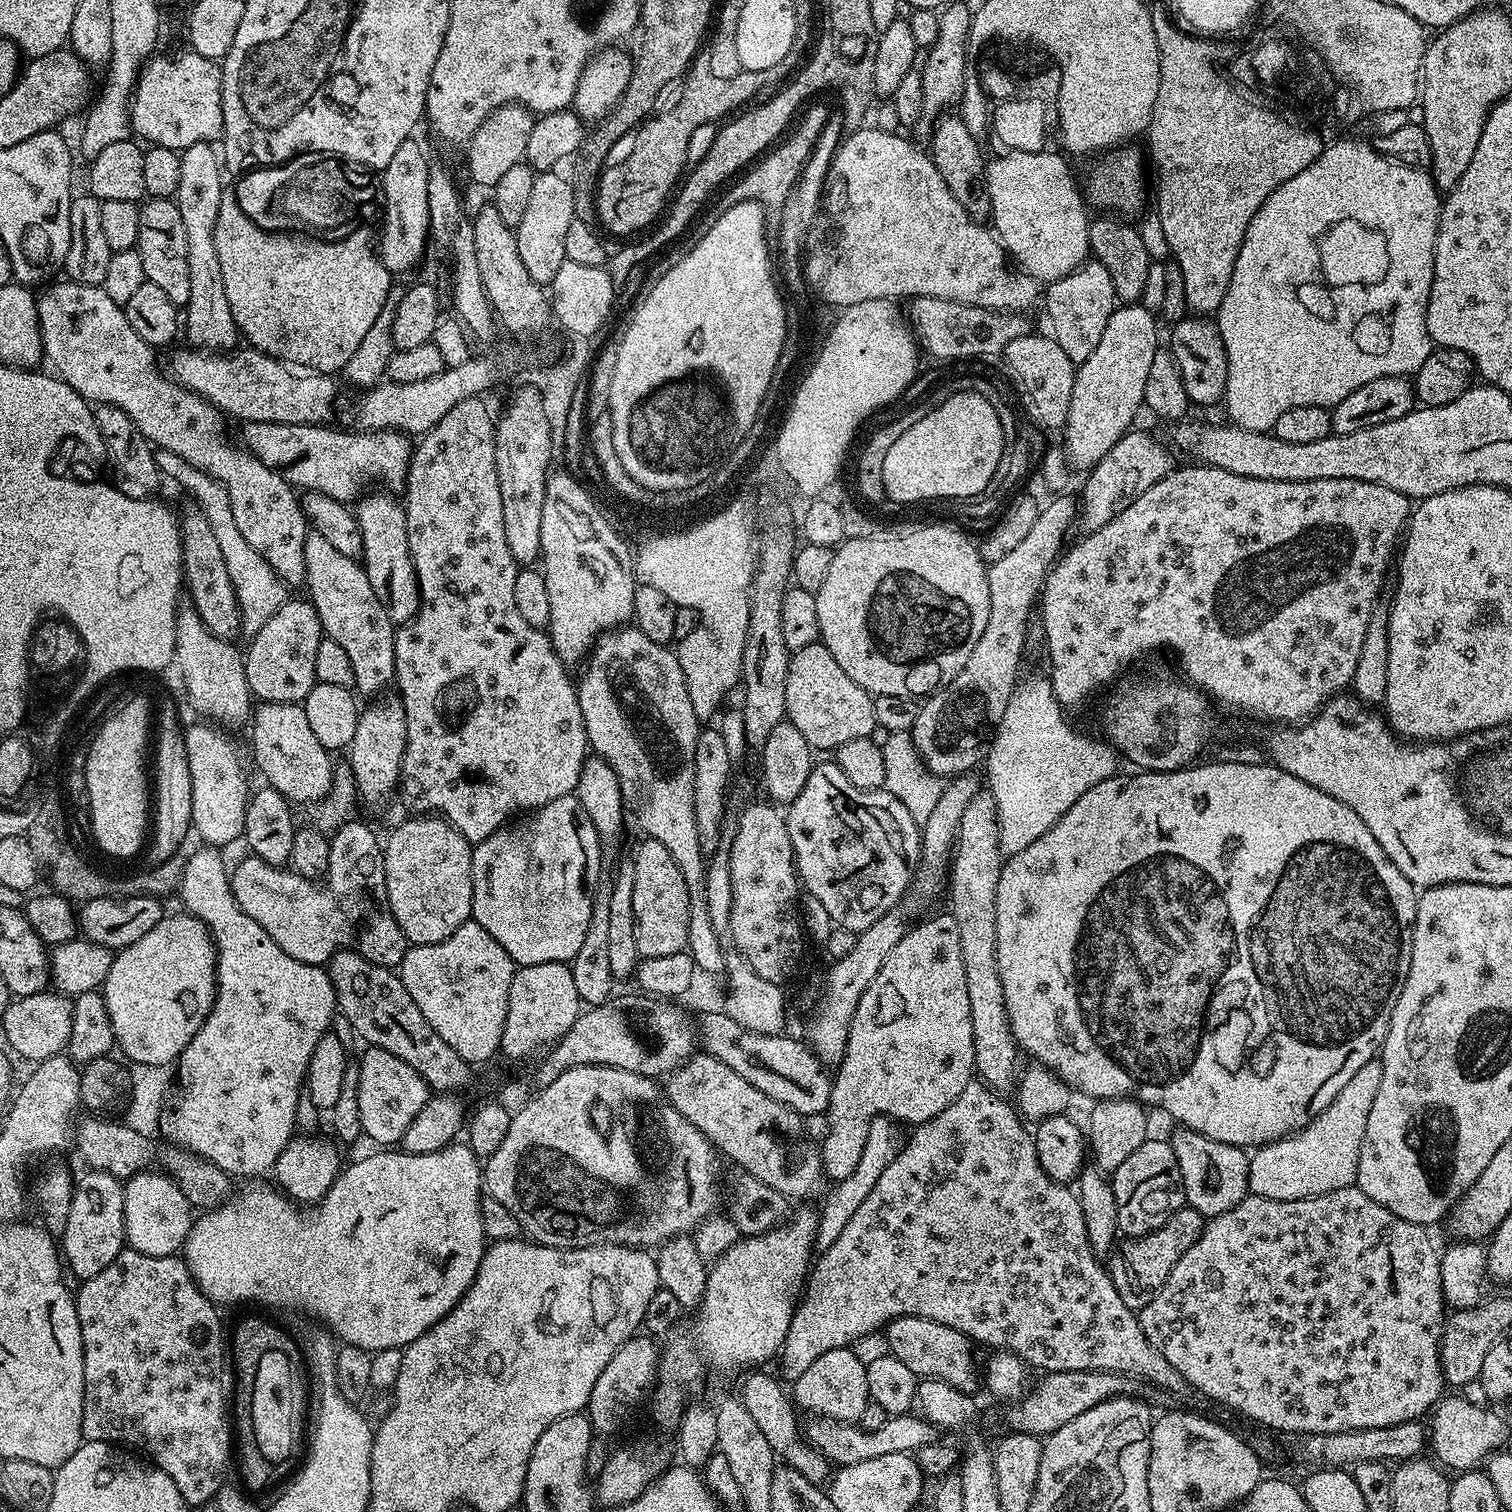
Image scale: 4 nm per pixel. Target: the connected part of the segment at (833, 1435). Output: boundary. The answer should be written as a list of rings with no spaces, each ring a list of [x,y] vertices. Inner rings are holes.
[[[920,1414],[889,1416],[888,1421],[879,1430],[873,1432],[867,1432],[852,1422],[823,1418],[812,1418],[809,1421],[809,1424],[806,1424],[806,1439],[809,1445],[836,1466],[866,1462],[868,1458],[882,1458],[882,1454],[902,1454],[903,1452],[914,1454],[922,1446],[935,1444],[938,1440],[936,1425],[925,1420]]]

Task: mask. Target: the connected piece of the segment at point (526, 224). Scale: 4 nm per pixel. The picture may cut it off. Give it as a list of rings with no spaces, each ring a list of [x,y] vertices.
[[[559,171],[542,172],[533,175],[530,186],[530,202],[526,206],[526,214],[522,214],[522,222],[514,226],[518,255],[526,265],[530,278],[542,286],[551,285],[554,274],[558,274],[558,266],[562,266],[566,254],[566,230],[570,222],[576,219],[574,210],[574,194],[571,183],[559,176]]]

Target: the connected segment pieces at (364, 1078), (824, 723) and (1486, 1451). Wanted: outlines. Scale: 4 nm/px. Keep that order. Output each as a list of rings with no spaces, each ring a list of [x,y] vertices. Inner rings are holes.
[[[371,1046],[363,1049],[364,1057],[358,1061],[360,1077],[358,1078],[358,1114],[360,1131],[369,1136],[376,1146],[396,1146],[403,1141],[406,1126],[414,1122],[418,1110],[426,1106],[430,1089],[425,1080],[402,1058],[394,1058],[381,1048]]]
[[[823,642],[802,646],[802,650],[789,655],[784,715],[813,750],[835,750],[846,742],[854,742],[854,738],[869,738],[876,726],[872,696],[838,666]]]
[[[1460,1394],[1452,1395],[1456,1396],[1445,1395],[1430,1413],[1430,1452],[1431,1448],[1433,1452],[1431,1455],[1445,1469],[1456,1468],[1457,1473],[1479,1469],[1493,1452],[1505,1447],[1505,1417],[1491,1407],[1483,1408],[1480,1404],[1471,1404],[1470,1401],[1463,1400]]]

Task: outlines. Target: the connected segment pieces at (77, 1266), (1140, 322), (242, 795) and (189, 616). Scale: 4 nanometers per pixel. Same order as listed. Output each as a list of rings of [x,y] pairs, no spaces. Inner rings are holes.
[[[88,1170],[84,1177],[75,1181],[70,1202],[70,1214],[66,1219],[65,1230],[62,1233],[62,1260],[67,1271],[77,1276],[77,1281],[83,1282],[94,1278],[94,1274],[102,1274],[114,1258],[126,1247],[124,1238],[124,1185],[114,1174]]]
[[[1137,302],[1134,304],[1121,303],[1114,314],[1110,314],[1110,322],[1106,322],[1106,330],[1102,334],[1102,342],[1098,342],[1098,347],[1094,349],[1094,354],[1090,354],[1090,358],[1086,358],[1086,362],[1082,362],[1076,369],[1076,377],[1074,378],[1074,395],[1070,398],[1070,410],[1068,411],[1068,421],[1065,422],[1062,429],[1064,441],[1062,447],[1066,455],[1068,455],[1068,462],[1073,469],[1090,470],[1096,463],[1101,460],[1104,455],[1110,450],[1110,446],[1114,446],[1114,442],[1121,440],[1124,435],[1130,431],[1132,419],[1136,416],[1136,411],[1141,411],[1144,395],[1146,394],[1146,378],[1150,375],[1150,366],[1154,363],[1154,354],[1158,350],[1156,344],[1156,320],[1157,317],[1150,310],[1146,310],[1143,304]]]
[[[212,722],[187,725],[184,738],[193,779],[192,828],[208,846],[225,846],[244,835],[244,823],[250,797],[244,760],[236,744],[228,740],[229,733]]]
[[[184,606],[177,611],[174,660],[177,665],[180,663],[188,700],[204,715],[201,717],[219,722],[229,729],[240,728],[243,724],[245,727],[254,712],[254,697],[246,682],[244,658],[241,649],[236,649],[234,645],[232,640],[223,640],[210,634],[206,622],[195,608]]]

